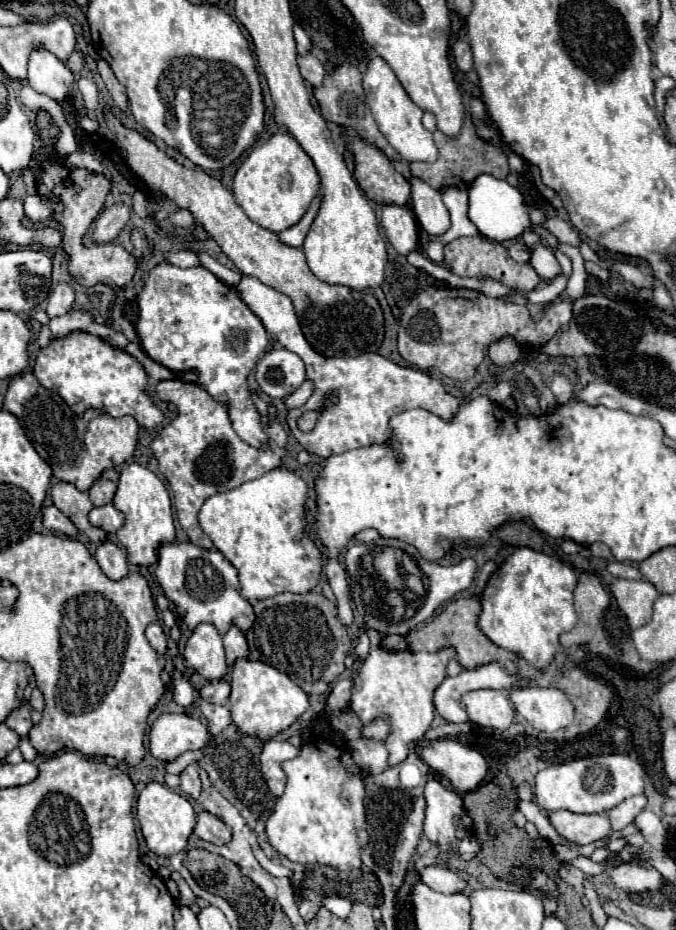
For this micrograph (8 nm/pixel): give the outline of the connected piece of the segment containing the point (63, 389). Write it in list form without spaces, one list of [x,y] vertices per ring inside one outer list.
[[[72,332],[66,338],[52,340],[48,348],[40,350],[34,374],[44,388],[60,394],[76,414],[84,414],[86,408],[106,410],[114,418],[130,414],[148,430],[162,422],[162,412],[144,392],[148,386],[146,370],[128,352],[108,346],[88,332]]]

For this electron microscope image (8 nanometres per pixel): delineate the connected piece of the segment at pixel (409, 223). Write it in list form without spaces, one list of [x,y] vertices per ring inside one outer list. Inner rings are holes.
[[[396,204],[384,206],[380,224],[386,230],[386,236],[398,254],[406,256],[408,252],[416,250],[418,230],[416,230],[416,218],[410,212],[410,208]]]

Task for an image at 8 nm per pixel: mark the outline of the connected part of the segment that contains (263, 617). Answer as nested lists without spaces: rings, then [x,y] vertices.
[[[284,592],[266,600],[254,600],[254,626],[246,632],[250,660],[270,664],[290,676],[306,694],[324,694],[344,674],[344,658],[352,648],[350,636],[338,620],[336,604],[322,592]]]

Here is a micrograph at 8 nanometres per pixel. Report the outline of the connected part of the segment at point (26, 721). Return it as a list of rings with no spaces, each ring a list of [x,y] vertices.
[[[20,706],[16,708],[8,720],[6,720],[6,726],[12,728],[18,736],[28,736],[30,728],[32,728],[32,722],[30,722],[30,710],[26,706]]]

